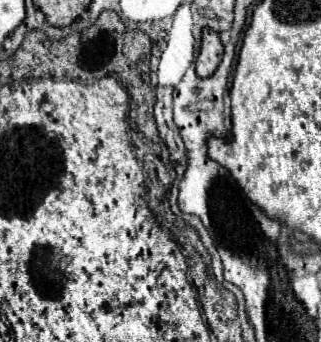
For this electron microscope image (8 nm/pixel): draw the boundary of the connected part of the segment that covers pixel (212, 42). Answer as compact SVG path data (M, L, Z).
M203 28L203 36L201 36L201 52L197 56L195 62L195 70L199 78L207 78L211 76L223 56L223 42L219 40L219 34L211 28Z

